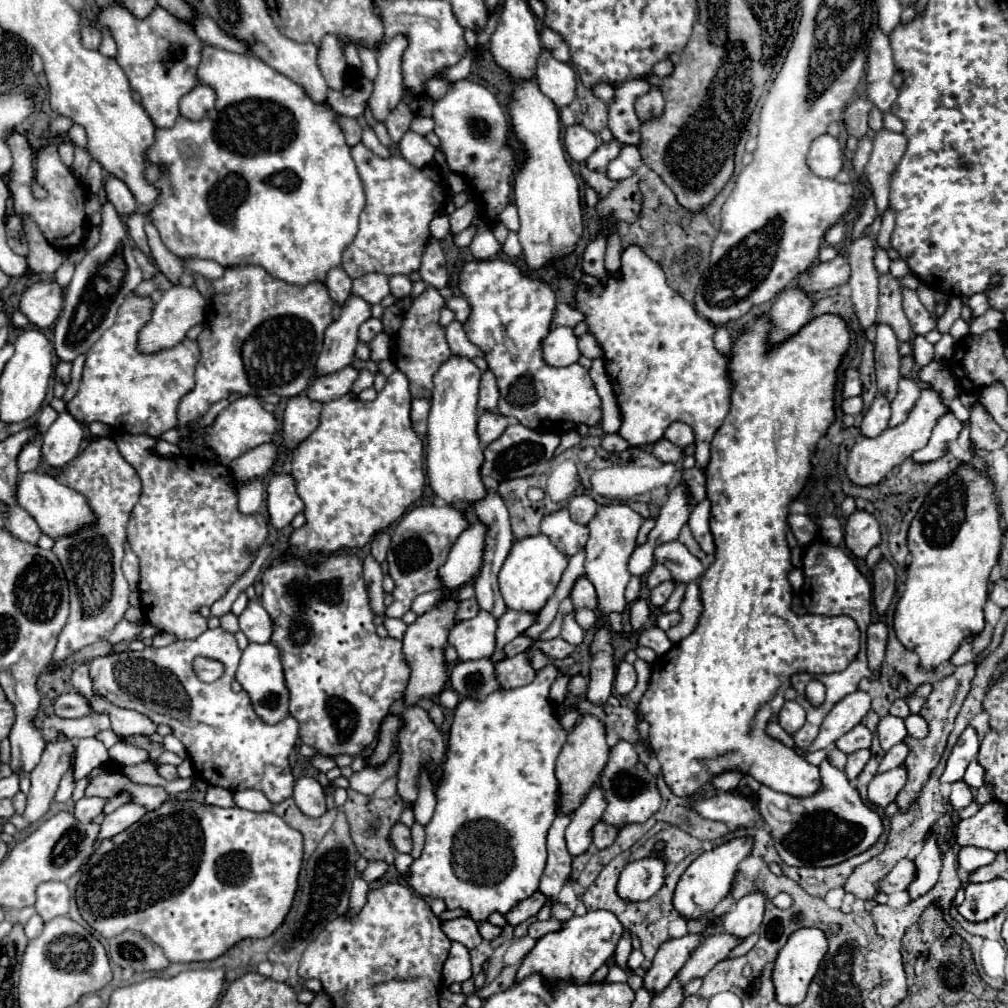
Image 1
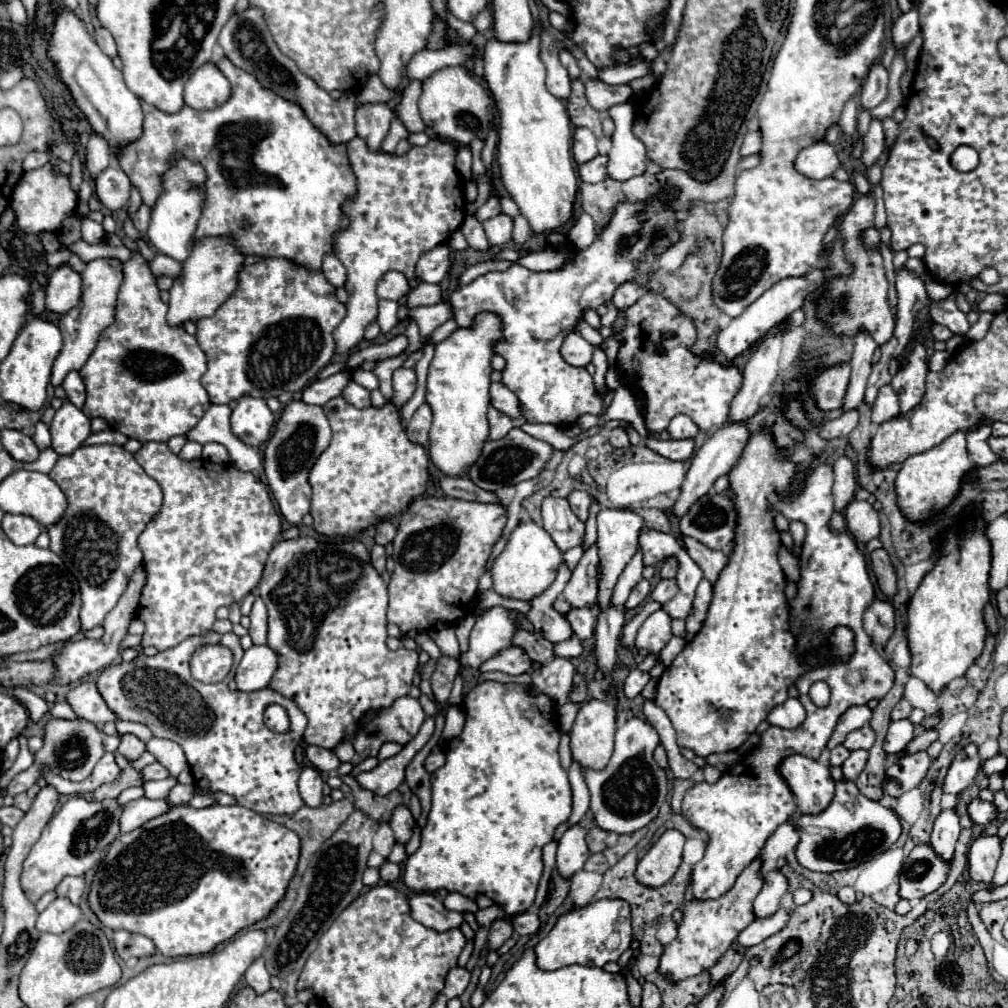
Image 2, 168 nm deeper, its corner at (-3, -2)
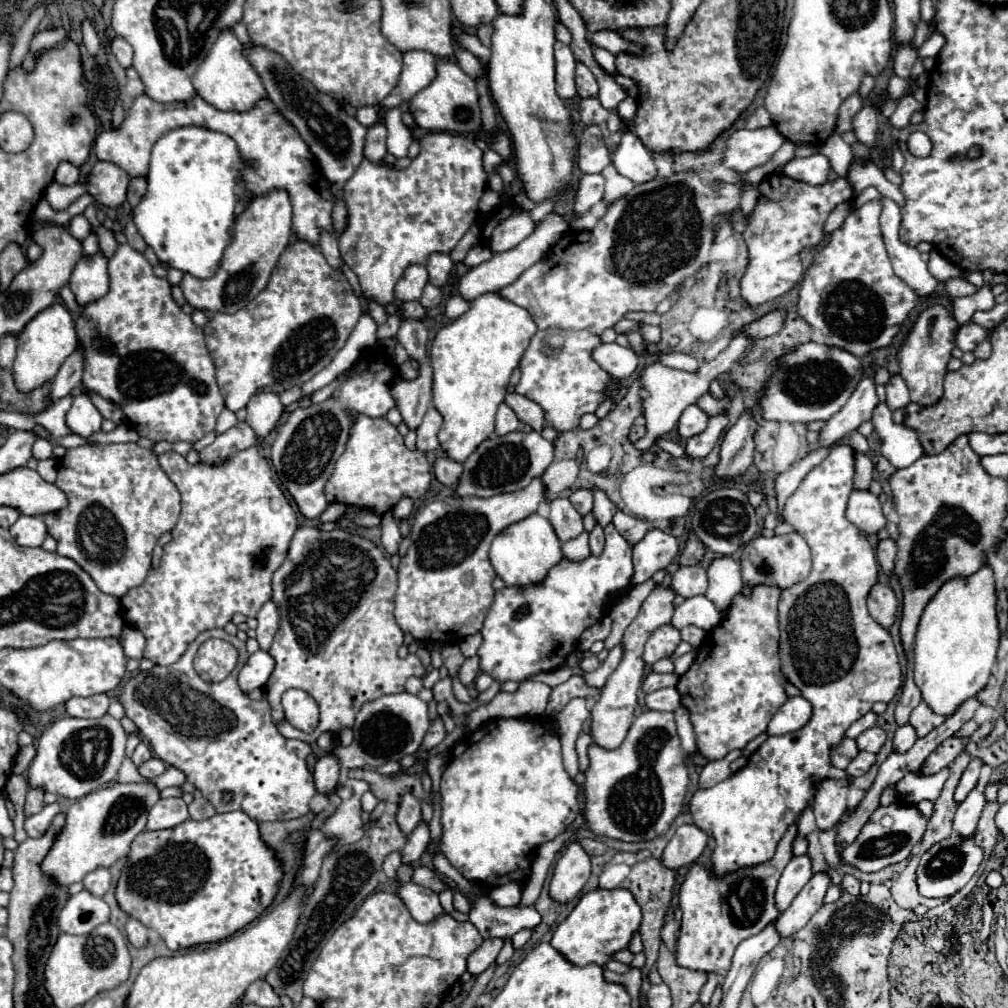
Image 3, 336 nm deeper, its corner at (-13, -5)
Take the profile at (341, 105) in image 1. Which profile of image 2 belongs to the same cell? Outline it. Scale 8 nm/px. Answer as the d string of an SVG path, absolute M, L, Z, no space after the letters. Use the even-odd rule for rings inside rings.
M364 104L356 108L356 134L370 150L380 150L394 112L386 104Z

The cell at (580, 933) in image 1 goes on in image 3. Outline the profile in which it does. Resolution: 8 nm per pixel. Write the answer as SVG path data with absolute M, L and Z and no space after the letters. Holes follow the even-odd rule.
M594 889L586 893L578 901L574 911L556 927L550 945L574 965L582 967L588 963L596 963L604 967L608 961L612 961L614 953L628 949L630 939L640 929L640 923L642 923L642 909L630 891Z

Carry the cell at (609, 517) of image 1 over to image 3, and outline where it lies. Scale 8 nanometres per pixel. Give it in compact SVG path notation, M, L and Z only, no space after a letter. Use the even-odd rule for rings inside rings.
M618 511L612 519L614 527L618 529L618 533L630 543L630 545L636 545L646 533L648 533L648 523L644 519L638 519L638 517L632 517L628 513L622 513Z

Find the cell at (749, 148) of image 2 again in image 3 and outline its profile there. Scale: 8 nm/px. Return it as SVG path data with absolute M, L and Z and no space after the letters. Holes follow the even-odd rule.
M774 125L754 131L734 131L724 151L724 165L764 165L784 141Z

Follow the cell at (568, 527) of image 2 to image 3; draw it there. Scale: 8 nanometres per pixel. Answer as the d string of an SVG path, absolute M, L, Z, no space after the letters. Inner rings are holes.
M554 499L550 501L550 523L558 535L558 539L570 541L584 531L582 515L574 509L570 499Z

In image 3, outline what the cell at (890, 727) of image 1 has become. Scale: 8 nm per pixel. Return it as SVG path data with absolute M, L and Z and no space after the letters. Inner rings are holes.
M912 725L898 727L896 735L894 735L894 751L906 753L916 743L916 739L918 739L918 735L916 735L916 729Z

